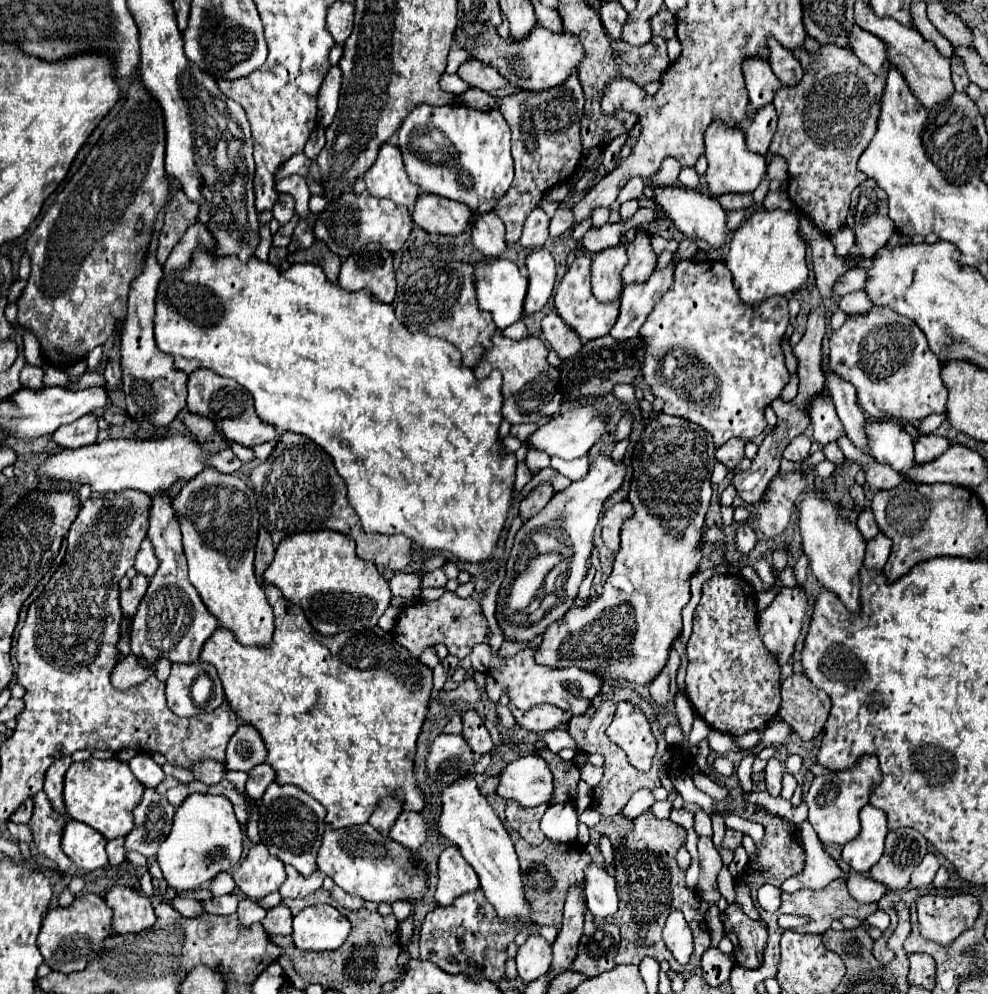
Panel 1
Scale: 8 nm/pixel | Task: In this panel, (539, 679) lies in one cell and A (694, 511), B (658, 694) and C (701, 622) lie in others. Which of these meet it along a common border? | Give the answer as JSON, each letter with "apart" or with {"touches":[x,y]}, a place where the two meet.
{"A":{"touches":[586,670]},"B":"apart","C":"apart"}

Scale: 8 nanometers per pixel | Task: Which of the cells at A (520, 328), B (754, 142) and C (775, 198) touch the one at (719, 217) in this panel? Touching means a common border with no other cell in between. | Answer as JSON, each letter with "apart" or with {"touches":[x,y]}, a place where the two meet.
{"A":"apart","B":"apart","C":"apart"}

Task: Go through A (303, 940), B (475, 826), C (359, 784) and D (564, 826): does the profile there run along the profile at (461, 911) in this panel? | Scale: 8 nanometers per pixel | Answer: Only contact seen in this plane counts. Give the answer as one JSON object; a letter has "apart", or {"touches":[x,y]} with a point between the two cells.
{"A":"apart","B":{"touches":[496,911]},"C":"apart","D":"apart"}

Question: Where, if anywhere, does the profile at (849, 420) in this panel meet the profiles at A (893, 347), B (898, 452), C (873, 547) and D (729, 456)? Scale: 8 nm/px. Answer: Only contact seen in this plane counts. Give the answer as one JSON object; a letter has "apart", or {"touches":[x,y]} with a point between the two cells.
{"A":{"touches":[854,388]},"B":{"touches":[864,434]},"C":"apart","D":"apart"}

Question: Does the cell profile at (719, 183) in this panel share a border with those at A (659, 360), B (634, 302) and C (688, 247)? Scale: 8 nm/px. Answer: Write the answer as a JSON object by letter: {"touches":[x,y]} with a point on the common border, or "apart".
{"A":"apart","B":"apart","C":"apart"}

